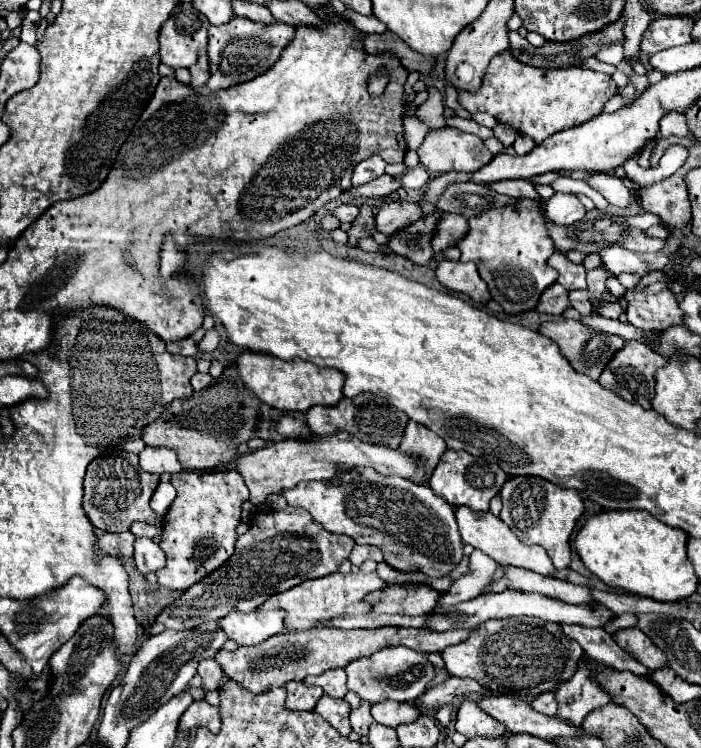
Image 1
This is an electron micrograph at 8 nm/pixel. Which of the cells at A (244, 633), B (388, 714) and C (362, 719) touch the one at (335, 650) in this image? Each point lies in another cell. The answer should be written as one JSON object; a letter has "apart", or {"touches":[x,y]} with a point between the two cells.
{"A":{"touches":[264,640]},"B":"apart","C":"apart"}

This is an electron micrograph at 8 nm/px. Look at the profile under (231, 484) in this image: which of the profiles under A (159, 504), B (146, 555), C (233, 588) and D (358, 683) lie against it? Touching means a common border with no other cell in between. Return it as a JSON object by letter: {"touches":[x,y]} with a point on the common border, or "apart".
{"A":{"touches":[174,498]},"B":{"touches":[164,555]},"C":{"touches":[215,569]},"D":"apart"}

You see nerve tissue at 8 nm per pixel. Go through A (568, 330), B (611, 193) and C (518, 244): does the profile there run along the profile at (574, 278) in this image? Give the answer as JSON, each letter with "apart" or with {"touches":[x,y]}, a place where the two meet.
{"A":"apart","B":"apart","C":{"touches":[552,266]}}

